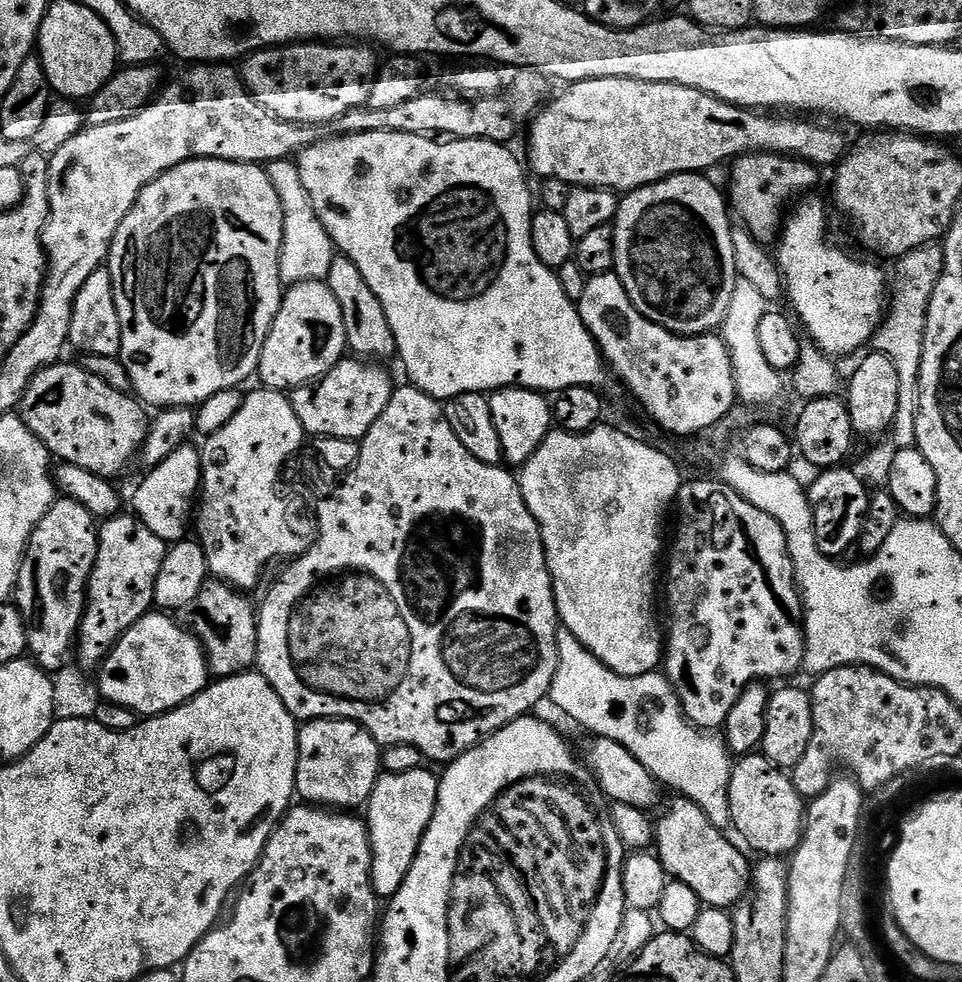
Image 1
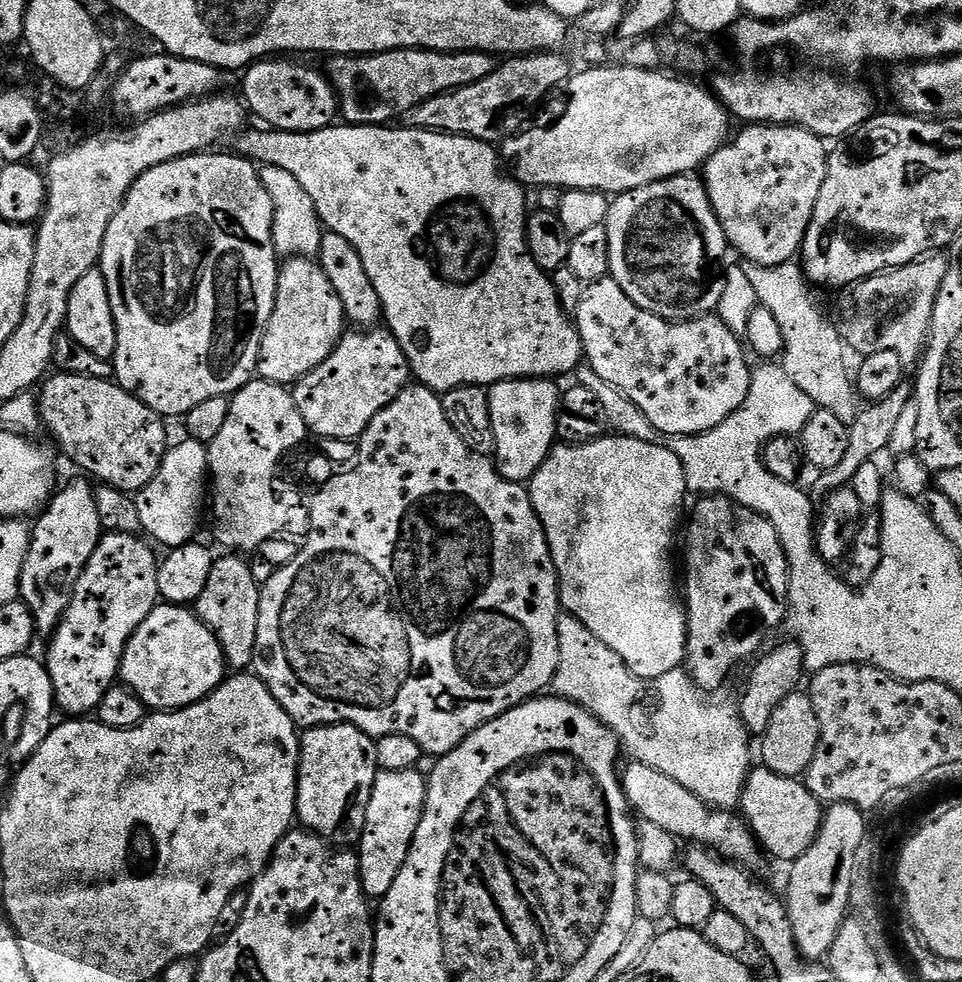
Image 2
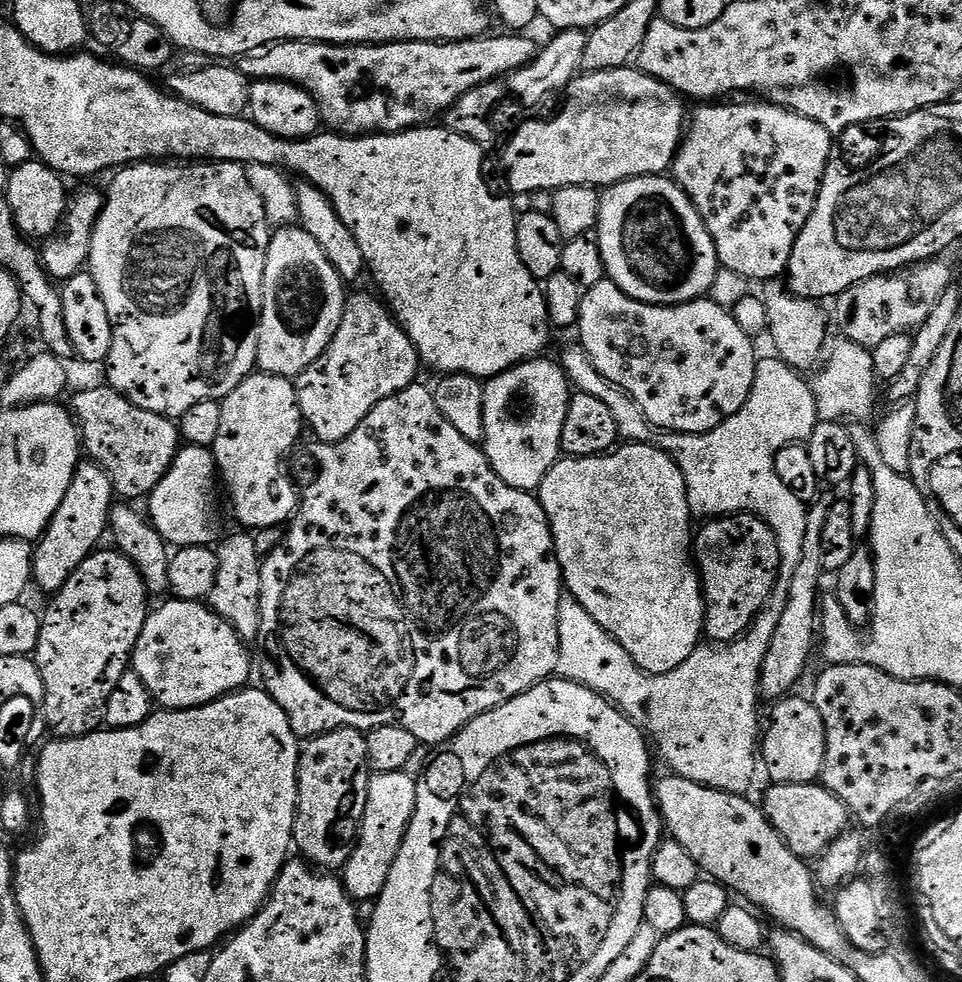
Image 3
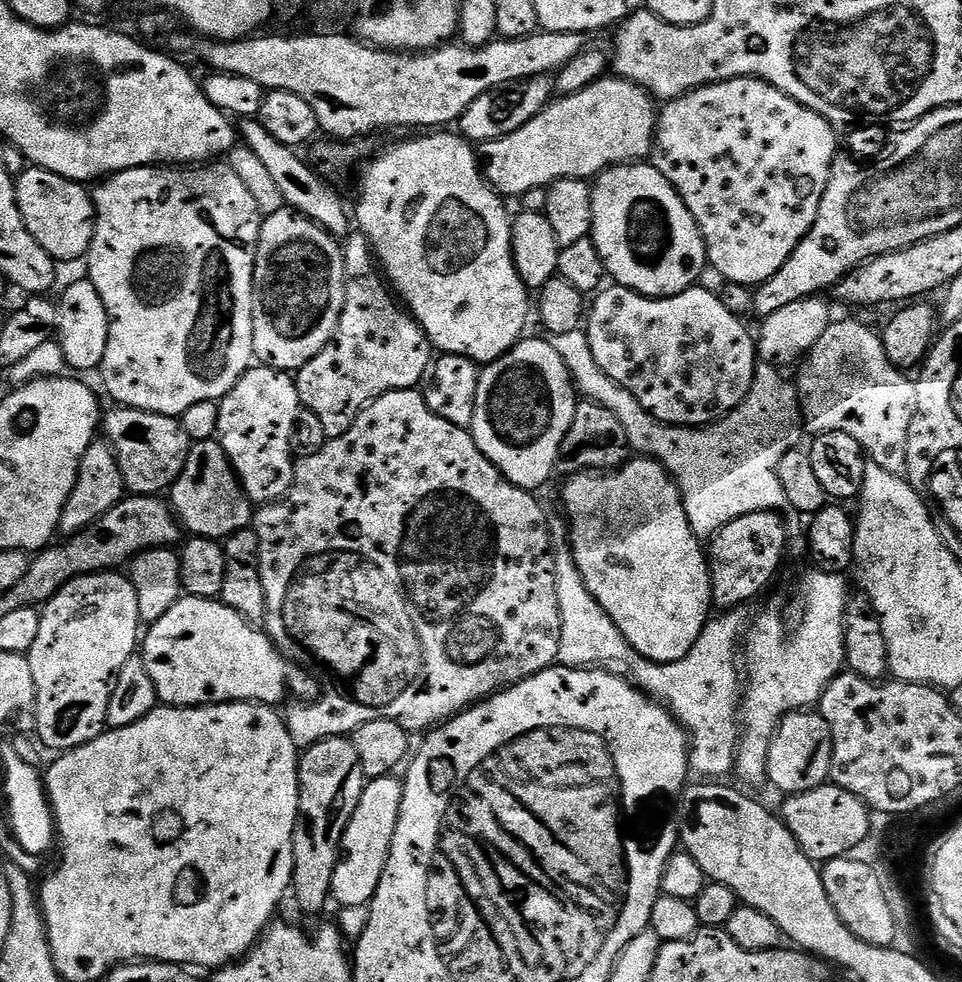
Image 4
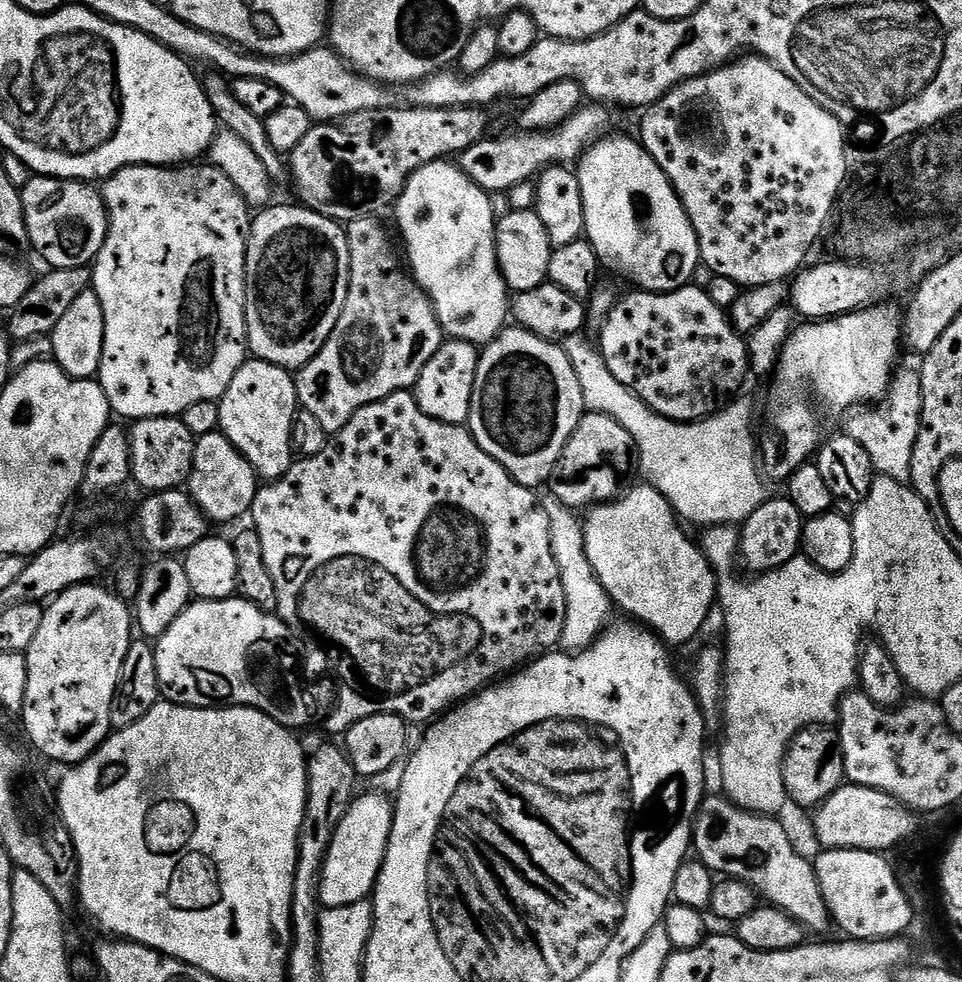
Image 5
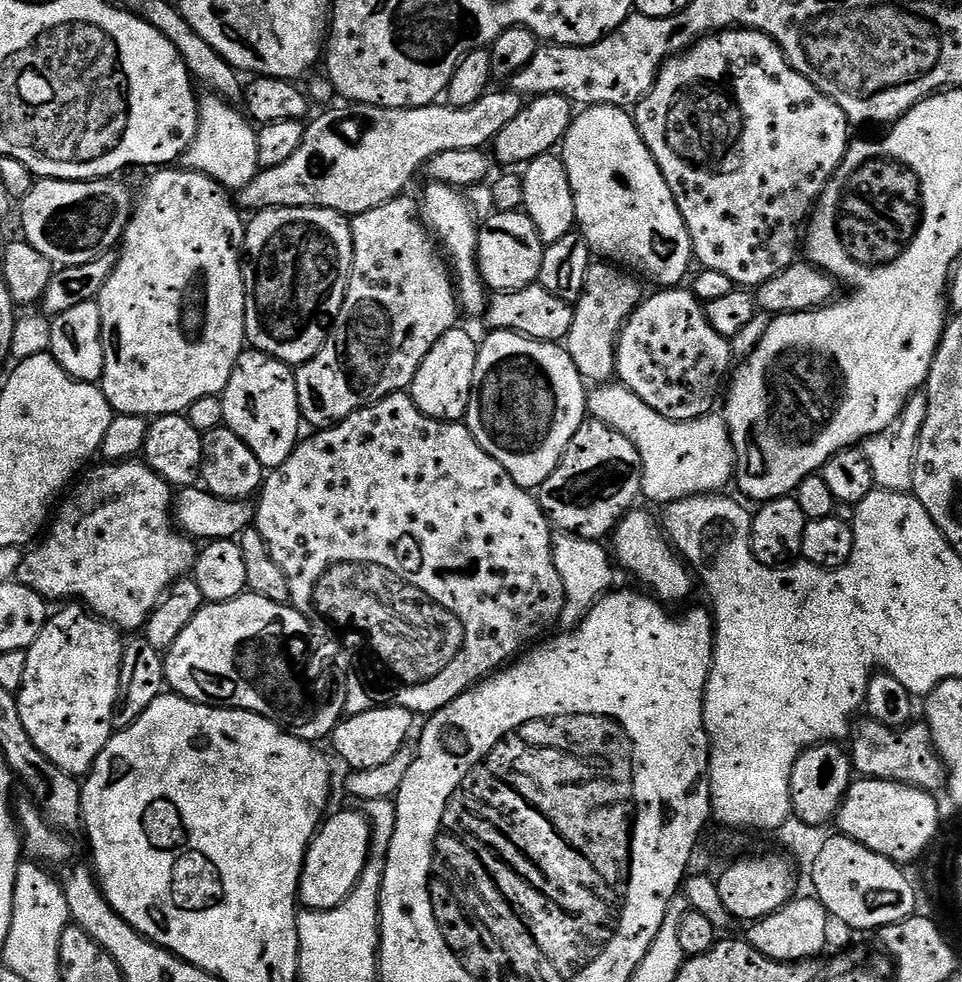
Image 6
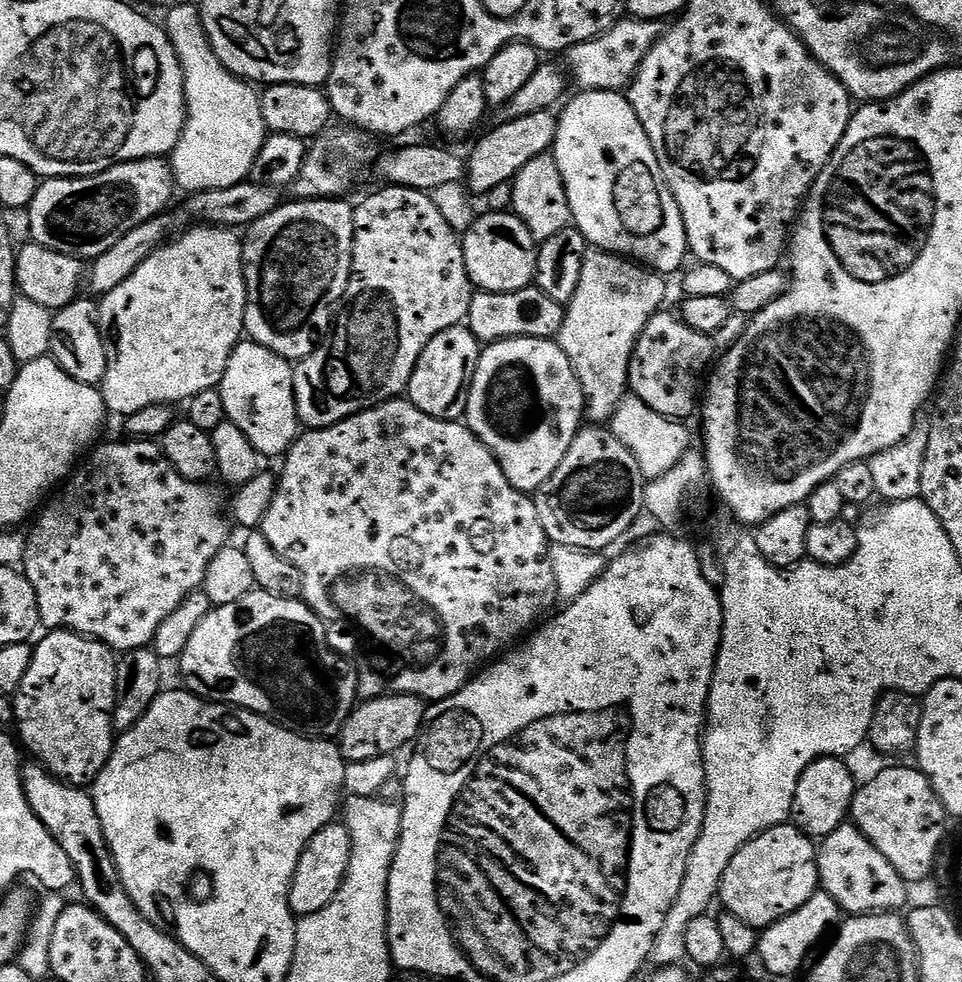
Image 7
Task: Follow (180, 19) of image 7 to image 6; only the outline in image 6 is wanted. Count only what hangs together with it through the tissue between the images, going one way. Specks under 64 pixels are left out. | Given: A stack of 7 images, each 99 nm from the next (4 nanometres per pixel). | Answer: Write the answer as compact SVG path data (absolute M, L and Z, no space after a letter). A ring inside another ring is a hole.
M208 94L205 97L205 100L203 97L199 101L200 125L194 142L186 153L187 167L193 172L201 172L214 178L223 188L242 189L261 171L256 141L257 129L239 107L227 104L218 96Z

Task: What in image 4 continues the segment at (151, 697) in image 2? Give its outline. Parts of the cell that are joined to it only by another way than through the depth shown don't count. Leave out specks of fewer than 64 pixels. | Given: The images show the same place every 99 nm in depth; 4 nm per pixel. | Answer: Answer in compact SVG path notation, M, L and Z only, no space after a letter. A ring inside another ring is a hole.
M187 594L170 606L170 611L162 614L154 622L142 640L142 655L150 678L154 678L156 698L161 705L173 708L198 708L206 704L235 704L251 702L280 706L292 688L293 665L283 656L279 648L268 637L267 631L260 632L253 621L238 614L219 599L207 600Z

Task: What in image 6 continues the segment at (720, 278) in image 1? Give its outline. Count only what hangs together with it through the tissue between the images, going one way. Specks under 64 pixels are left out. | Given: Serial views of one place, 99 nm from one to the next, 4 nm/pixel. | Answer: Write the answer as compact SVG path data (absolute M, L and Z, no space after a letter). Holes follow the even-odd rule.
M593 104L585 107L583 110L577 111L572 118L572 124L568 128L562 141L562 159L566 166L566 174L570 178L570 190L574 190L574 206L576 207L576 222L580 235L588 239L588 247L593 253L600 252L605 261L615 262L617 265L623 266L625 269L631 270L633 273L639 274L641 277L649 276L656 283L656 286L680 286L683 280L688 276L688 267L694 259L692 250L692 239L688 233L686 222L682 218L682 214L676 205L676 199L672 197L670 186L666 186L666 178L662 174L662 170L654 162L654 158L650 154L650 150L646 146L646 142L642 138L642 134L636 128L636 121L631 111L623 108L615 108L609 104Z

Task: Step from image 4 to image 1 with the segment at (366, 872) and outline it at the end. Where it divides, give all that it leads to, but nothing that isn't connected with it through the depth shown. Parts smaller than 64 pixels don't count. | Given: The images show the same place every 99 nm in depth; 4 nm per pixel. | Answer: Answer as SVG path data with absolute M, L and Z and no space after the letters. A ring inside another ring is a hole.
M421 766L402 774L390 772L381 775L367 802L366 823L372 843L372 885L377 897L392 897L402 882L406 882L406 874L410 874L410 866L414 866L418 846L434 818L440 781L437 773L426 769Z

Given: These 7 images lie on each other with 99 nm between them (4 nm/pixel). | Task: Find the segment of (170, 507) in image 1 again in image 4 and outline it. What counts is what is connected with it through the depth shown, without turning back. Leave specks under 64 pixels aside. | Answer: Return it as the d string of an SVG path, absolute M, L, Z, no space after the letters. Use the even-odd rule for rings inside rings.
M219 439L198 440L186 458L186 466L170 489L170 503L185 533L201 540L223 541L230 534L253 527L254 505L244 492Z

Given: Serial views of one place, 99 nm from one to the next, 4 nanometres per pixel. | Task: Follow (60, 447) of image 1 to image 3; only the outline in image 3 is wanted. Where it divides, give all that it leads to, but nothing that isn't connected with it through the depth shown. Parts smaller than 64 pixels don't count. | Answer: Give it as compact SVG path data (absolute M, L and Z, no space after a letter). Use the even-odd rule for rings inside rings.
M107 386L78 393L70 408L80 429L83 451L106 470L113 493L128 502L136 502L139 496L151 496L182 447L177 421L150 414L150 410L134 406L125 396Z

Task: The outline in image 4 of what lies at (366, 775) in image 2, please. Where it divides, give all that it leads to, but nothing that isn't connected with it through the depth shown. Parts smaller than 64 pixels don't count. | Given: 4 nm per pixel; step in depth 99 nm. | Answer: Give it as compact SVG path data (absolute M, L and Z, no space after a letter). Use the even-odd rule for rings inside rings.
M331 736L322 742L312 744L303 749L299 757L300 769L298 770L298 782L300 783L300 819L296 821L296 833L292 835L294 842L294 874L292 875L292 886L290 889L291 899L296 899L296 904L308 916L316 916L332 900L332 883L334 882L334 870L340 861L342 838L346 834L346 826L350 826L350 818L354 818L354 810L358 810L358 798L362 798L362 790L366 783L366 777L362 766L358 762L358 750L354 750L351 739L348 736Z

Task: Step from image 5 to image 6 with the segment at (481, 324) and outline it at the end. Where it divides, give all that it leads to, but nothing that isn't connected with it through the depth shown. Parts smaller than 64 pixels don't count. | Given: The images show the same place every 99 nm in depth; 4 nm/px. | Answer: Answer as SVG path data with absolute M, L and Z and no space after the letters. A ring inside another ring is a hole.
M435 182L427 185L422 200L422 219L434 233L451 271L454 273L454 283L458 293L458 304L470 315L476 316L485 311L488 306L489 293L484 287L484 277L480 275L480 262L476 251L476 237L478 235L478 222L470 215L467 199L457 189L449 184Z

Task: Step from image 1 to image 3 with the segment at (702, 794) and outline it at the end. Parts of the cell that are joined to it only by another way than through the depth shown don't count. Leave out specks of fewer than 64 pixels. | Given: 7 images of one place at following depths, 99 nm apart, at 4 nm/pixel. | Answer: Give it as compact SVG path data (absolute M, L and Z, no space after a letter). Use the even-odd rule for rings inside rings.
M787 579L776 582L776 588L764 609L756 616L756 621L748 627L743 636L733 640L731 644L715 642L701 643L699 648L686 658L674 670L666 674L650 674L643 672L626 654L626 650L616 639L578 602L578 598L564 594L558 602L558 666L556 672L559 679L578 682L600 696L609 700L627 720L639 726L654 745L655 751L669 764L675 775L686 778L695 784L707 788L717 788L723 792L747 793L752 779L758 772L758 741L762 736L760 716L756 707L762 704L760 694L760 671L766 658L766 650L770 646L770 638L774 638L774 630L778 627L778 618L782 618L782 610L786 610L786 598L790 594Z

